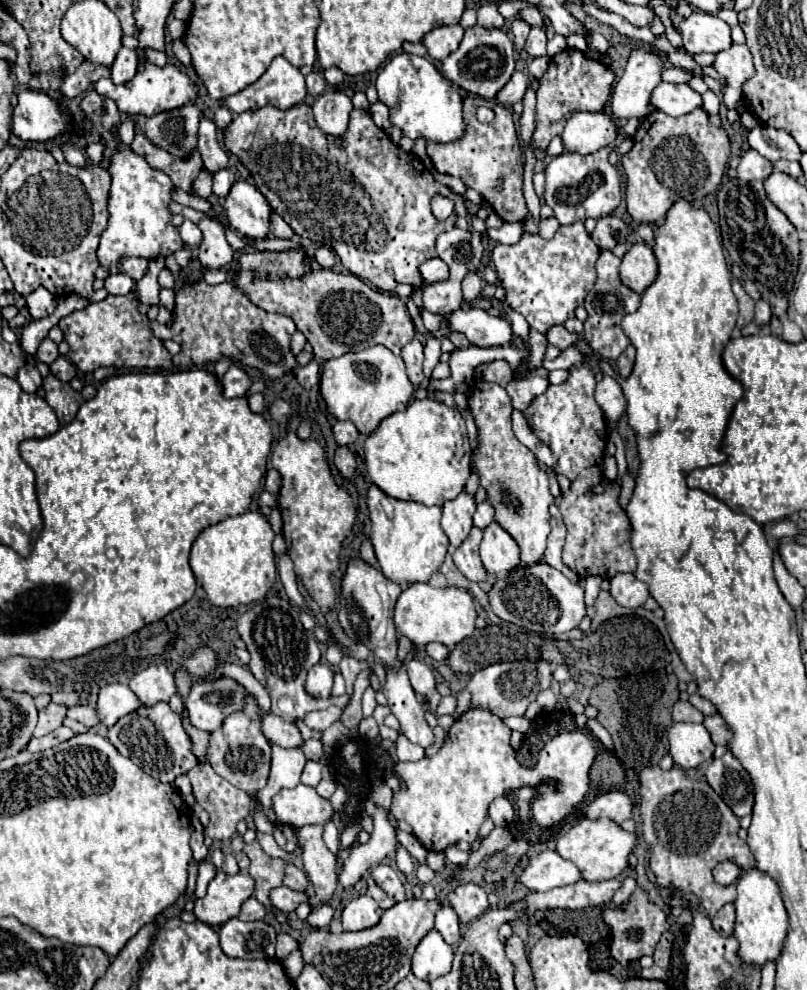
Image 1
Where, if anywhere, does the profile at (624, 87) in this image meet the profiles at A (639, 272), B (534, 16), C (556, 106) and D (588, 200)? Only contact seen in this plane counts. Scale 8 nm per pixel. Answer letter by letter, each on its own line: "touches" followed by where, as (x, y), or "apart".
A: apart
B: apart
C: touches (611, 93)
D: touches (634, 117)

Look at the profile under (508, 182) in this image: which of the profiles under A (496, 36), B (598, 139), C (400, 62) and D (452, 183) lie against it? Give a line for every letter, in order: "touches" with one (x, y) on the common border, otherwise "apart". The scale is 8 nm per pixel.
A: touches (480, 96)
B: apart
C: touches (464, 128)
D: touches (452, 175)

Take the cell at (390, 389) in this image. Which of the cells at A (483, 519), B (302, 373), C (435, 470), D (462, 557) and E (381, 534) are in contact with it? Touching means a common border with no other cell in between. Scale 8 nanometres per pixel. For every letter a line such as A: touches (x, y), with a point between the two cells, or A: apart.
A: apart
B: touches (320, 373)
C: touches (391, 414)
D: apart
E: apart

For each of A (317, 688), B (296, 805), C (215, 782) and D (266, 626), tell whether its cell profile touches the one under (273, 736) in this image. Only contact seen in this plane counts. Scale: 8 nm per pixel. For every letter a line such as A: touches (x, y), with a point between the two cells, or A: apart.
A: apart
B: apart
C: apart
D: touches (281, 717)

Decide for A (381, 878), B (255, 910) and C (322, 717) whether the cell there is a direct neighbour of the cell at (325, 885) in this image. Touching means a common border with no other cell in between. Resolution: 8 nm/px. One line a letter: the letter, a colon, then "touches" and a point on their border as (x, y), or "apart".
A: apart
B: apart
C: apart

